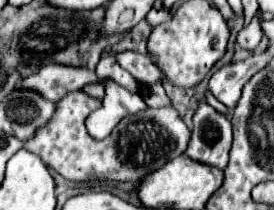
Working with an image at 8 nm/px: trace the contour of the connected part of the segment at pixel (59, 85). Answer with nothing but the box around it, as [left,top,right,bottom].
[22,64,100,102]

